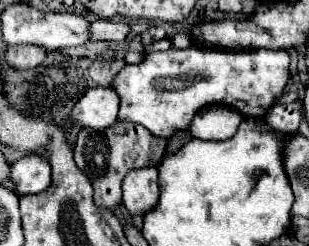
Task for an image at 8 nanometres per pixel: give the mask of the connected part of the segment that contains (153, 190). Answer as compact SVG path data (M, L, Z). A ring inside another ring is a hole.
M142 167L134 169L124 177L122 201L130 217L144 217L158 203L158 169Z

